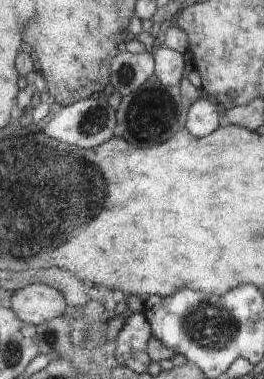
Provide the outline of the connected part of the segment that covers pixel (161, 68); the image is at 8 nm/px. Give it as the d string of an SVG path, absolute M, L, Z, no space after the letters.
M167 46L154 50L155 75L158 77L158 84L177 88L183 71L185 71L185 59L183 54L169 49Z

